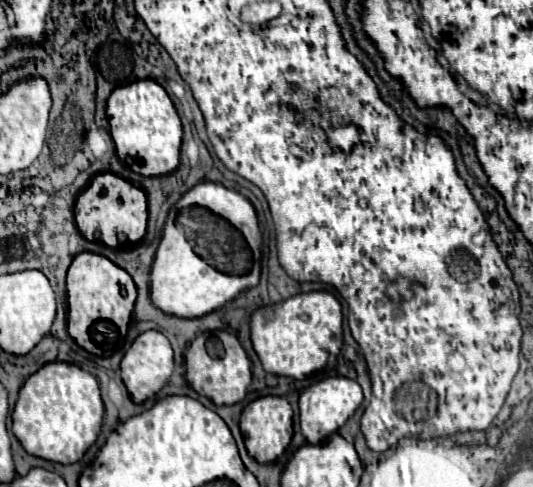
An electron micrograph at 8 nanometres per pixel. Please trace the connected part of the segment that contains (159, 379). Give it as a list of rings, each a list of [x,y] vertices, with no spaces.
[[[148,330],[148,332],[140,334],[132,342],[126,356],[122,358],[122,380],[124,380],[124,384],[126,384],[134,402],[144,402],[150,396],[158,394],[160,388],[168,382],[172,370],[174,370],[172,346],[170,346],[168,338],[158,330]]]

